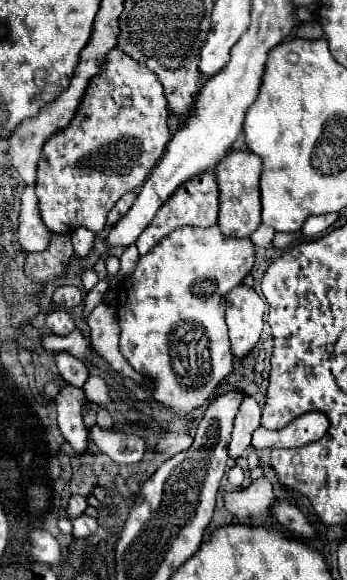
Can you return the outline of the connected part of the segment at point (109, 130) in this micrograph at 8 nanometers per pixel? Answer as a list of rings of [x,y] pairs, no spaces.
[[[112,49],[108,53],[108,61],[102,73],[90,83],[72,123],[64,131],[52,135],[42,149],[42,157],[38,163],[36,195],[44,225],[52,233],[72,233],[78,227],[100,233],[106,225],[106,215],[116,205],[116,201],[124,193],[138,189],[154,169],[156,161],[162,157],[166,143],[170,141],[166,121],[166,97],[156,73],[152,73],[144,65],[138,65],[138,61],[134,61],[120,49]]]

